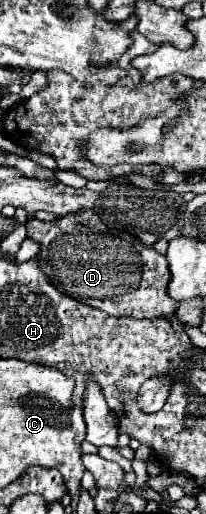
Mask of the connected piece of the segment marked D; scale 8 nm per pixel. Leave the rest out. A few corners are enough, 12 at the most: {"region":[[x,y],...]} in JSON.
{"region":[[95,213],[29,219],[41,271],[115,317],[167,317],[167,259]]}

